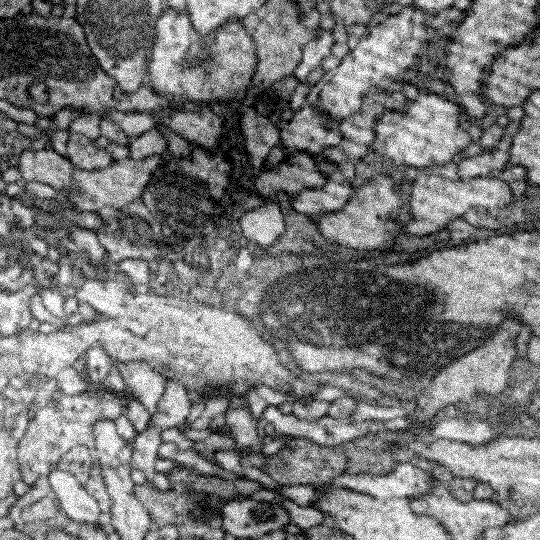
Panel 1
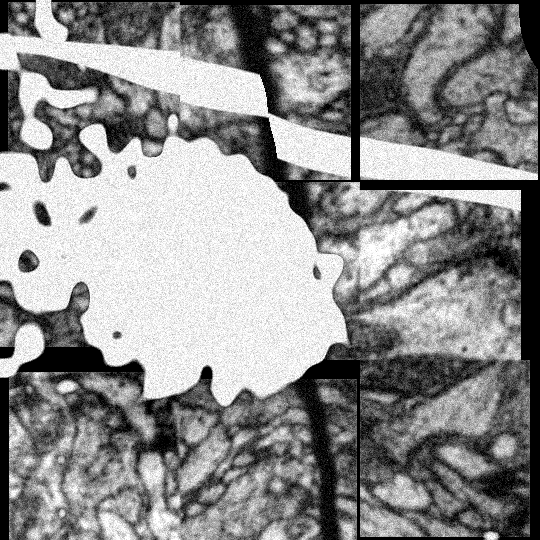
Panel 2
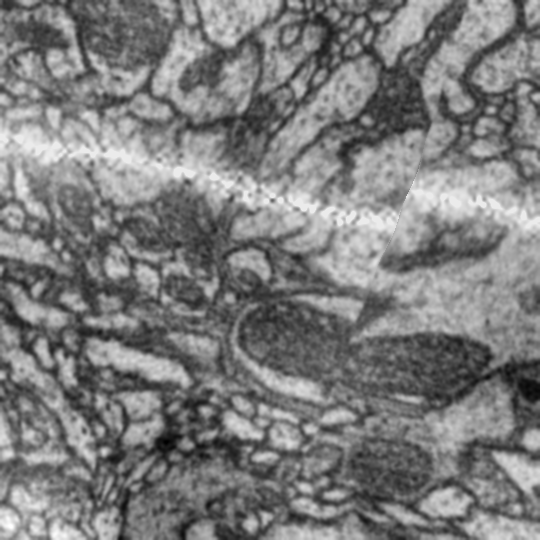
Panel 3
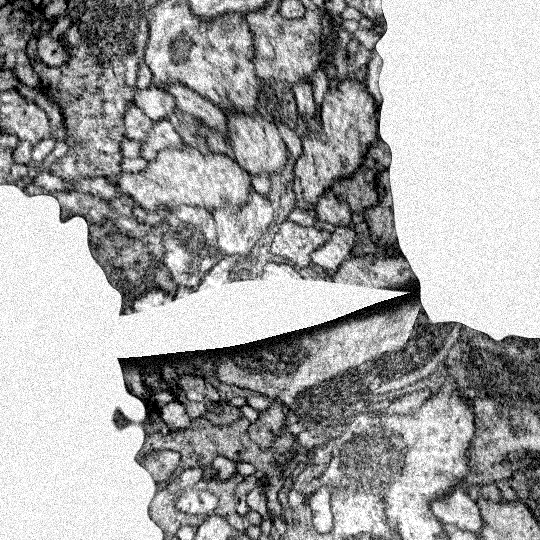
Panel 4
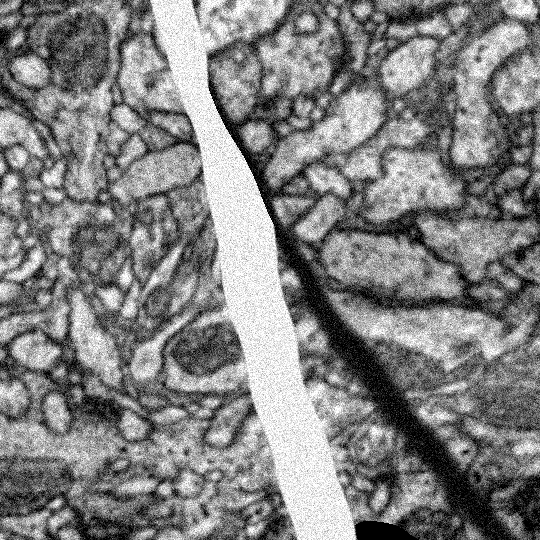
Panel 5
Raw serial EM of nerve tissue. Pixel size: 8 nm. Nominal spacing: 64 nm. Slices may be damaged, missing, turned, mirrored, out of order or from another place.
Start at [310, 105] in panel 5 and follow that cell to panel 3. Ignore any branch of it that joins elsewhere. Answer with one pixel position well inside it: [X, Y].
[302, 83]

